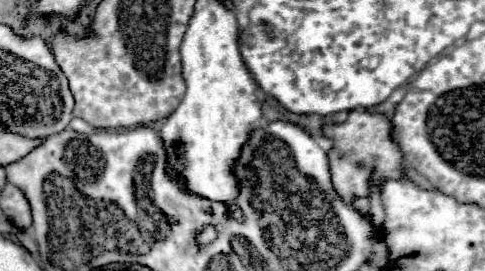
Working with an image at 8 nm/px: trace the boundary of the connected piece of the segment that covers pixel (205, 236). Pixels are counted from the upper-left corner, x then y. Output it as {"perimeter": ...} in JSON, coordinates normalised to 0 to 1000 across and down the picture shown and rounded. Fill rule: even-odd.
{"perimeter":[[[429,827],[429,834],[421,834],[421,841],[404,863],[404,900],[408,900],[408,908],[425,908],[425,900],[441,893],[445,878],[449,878],[449,849],[445,849],[445,834]]]}

